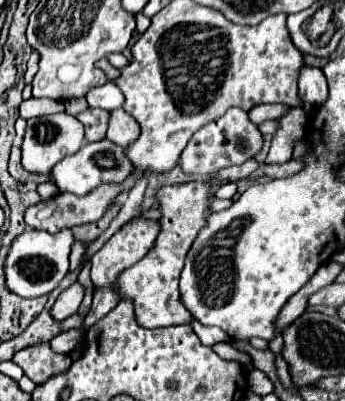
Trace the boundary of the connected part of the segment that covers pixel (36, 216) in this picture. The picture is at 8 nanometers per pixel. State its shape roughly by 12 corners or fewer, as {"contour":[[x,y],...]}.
{"contour":[[123,185],[85,197],[59,193],[29,207],[25,223],[57,233],[93,223]]}

